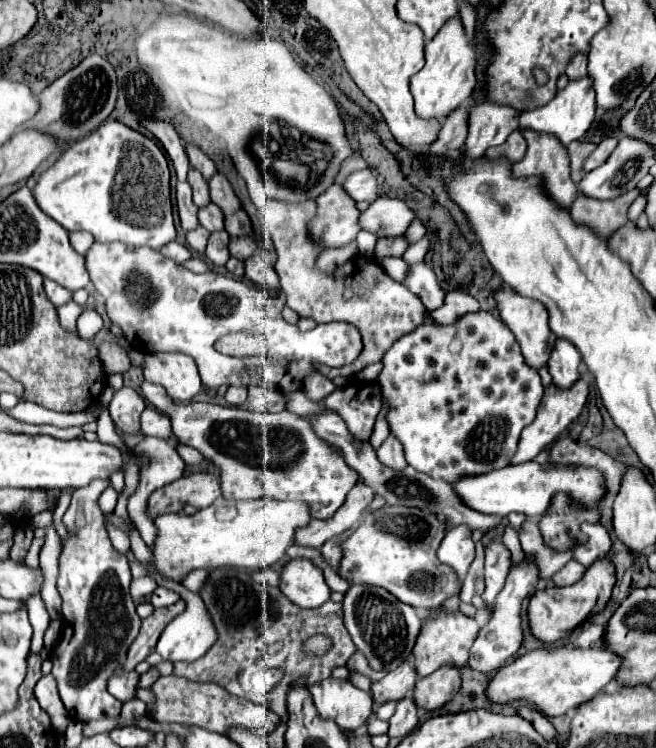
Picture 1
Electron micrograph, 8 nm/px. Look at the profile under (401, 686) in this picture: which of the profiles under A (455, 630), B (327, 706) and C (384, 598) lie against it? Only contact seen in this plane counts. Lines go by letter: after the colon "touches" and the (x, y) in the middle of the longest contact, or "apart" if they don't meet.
A: touches (415, 669)
B: touches (372, 699)
C: touches (398, 666)

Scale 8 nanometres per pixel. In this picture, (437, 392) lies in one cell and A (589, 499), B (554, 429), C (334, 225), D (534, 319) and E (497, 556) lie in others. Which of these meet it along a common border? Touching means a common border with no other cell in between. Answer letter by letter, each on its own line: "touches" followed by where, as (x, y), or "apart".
A: touches (480, 473)
B: touches (527, 426)
C: apart
D: touches (517, 342)
E: apart

